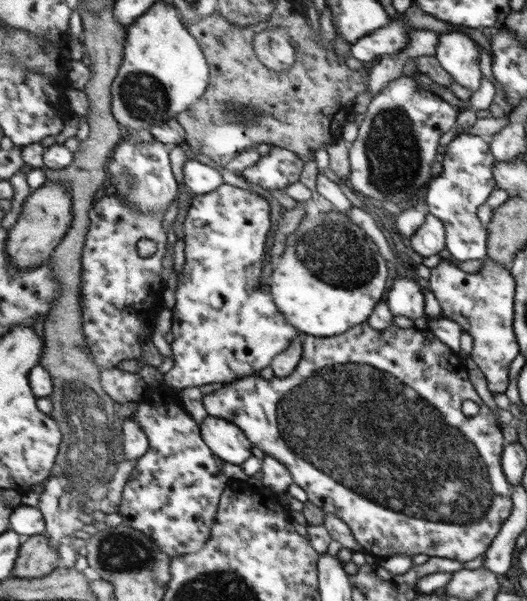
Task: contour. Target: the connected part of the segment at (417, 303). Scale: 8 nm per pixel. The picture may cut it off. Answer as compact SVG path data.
M401 275L394 280L385 302L394 316L412 319L425 316L425 307L429 303L427 294L416 280Z

